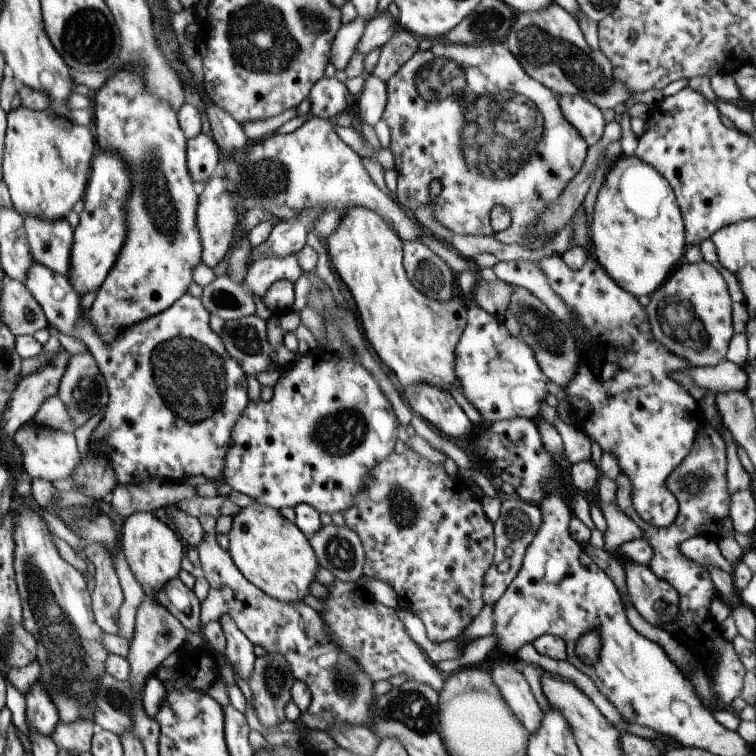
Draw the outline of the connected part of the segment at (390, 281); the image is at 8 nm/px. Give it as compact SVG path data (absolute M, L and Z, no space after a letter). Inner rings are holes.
M348 206L341 210L342 215L339 224L326 239L322 240L322 242L326 254L328 255L328 260L334 276L339 281L344 282L345 286L347 286L350 291L367 342L371 344L371 348L373 348L373 352L377 354L377 358L379 358L379 360L381 360L381 362L383 362L383 364L393 372L393 376L397 378L397 382L399 382L401 388L410 384L429 383L430 385L437 385L438 387L448 391L447 388L449 384L456 380L453 374L454 350L466 323L466 309L452 298L448 301L433 300L427 298L424 294L421 294L416 288L413 288L413 285L408 281L407 275L402 267L402 240L388 223L386 223L375 211L360 206Z

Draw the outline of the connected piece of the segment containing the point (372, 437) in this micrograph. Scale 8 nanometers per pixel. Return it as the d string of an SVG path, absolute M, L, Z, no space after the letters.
M325 351L323 354L319 354L319 357L308 357L307 353L303 353L295 360L295 356L292 356L287 365L284 365L280 370L278 379L272 386L272 392L272 397L266 402L260 398L255 401L248 399L240 417L237 417L236 423L230 430L229 442L226 446L223 466L221 467L220 483L228 484L233 490L275 510L283 507L293 508L299 503L309 504L318 513L325 512L325 514L329 515L333 514L333 512L343 512L348 509L351 506L353 495L359 490L361 479L365 476L365 473L393 451L393 443L397 438L397 426L399 426L399 423L389 402L381 393L379 385L371 376L371 373L367 372L367 369L364 369L361 365L342 361L329 351Z

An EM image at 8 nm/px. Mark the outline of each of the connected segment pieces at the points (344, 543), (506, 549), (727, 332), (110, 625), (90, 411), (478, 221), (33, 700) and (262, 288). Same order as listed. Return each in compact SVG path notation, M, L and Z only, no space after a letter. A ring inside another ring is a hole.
M321 525L308 538L319 567L331 572L333 578L356 581L363 577L364 550L355 532L345 525Z
M517 496L501 497L500 513L493 523L494 555L482 580L482 601L484 605L491 607L515 578L527 545L531 542L536 530L539 529L540 522L541 513L538 505L525 502Z
M703 259L695 263L681 262L649 297L649 303L645 310L655 340L658 340L673 354L685 358L689 366L693 367L712 367L724 357L728 342L733 335L731 326L732 300L724 278L713 264L703 261Z
M87 542L83 553L94 566L94 589L91 592L91 610L102 632L116 634L117 609L122 601L122 590L110 559L101 543Z
M89 353L70 356L56 395L65 405L72 430L83 426L106 405L105 379Z
M435 42L429 49L420 51L417 49L409 60L406 60L386 80L386 103L382 118L385 120L390 132L390 140L387 148L392 152L394 171L396 172L396 189L393 199L410 213L420 207L430 207L433 218L451 233L456 235L493 235L499 242L505 244L518 244L523 248L539 248L549 242L551 238L535 239L532 243L526 240L528 226L534 223L536 216L543 212L546 204L557 198L557 195L565 188L565 185L577 174L586 157L585 141L577 134L577 131L563 118L555 94L548 88L540 85L524 71L515 57L509 52L508 46L503 43L481 43L478 45L443 44ZM431 180L438 180L440 191L436 196L430 196L428 186ZM500 204L509 212L511 223L505 230L494 232L489 223L489 210Z
M36 680L29 686L29 689L24 694L24 700L26 704L24 716L27 726L33 727L38 733L49 736L53 727L58 722L58 712L53 701L51 701L51 697L46 693L46 690L39 681Z
M262 257L253 261L247 268L242 280L243 286L249 294L261 297L266 290L279 279L295 282L299 278L301 270L296 258L283 257Z

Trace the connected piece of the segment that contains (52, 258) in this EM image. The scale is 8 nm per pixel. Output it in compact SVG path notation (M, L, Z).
M33 215L20 217L32 260L66 278L73 231L65 218L46 221Z

